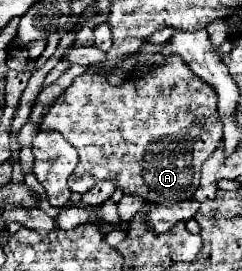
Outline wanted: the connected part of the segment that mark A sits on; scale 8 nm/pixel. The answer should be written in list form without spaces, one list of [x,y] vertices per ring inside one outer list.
[[[169,55],[163,65],[147,75],[137,75],[135,81],[125,79],[119,87],[109,85],[103,75],[79,75],[51,105],[43,117],[41,129],[59,131],[77,149],[79,163],[75,173],[69,177],[69,189],[73,193],[87,193],[93,183],[113,179],[119,187],[123,187],[123,191],[133,187],[135,193],[147,201],[167,207],[193,197],[201,177],[201,165],[213,155],[223,137],[215,89],[205,85],[205,81],[201,81],[177,55]]]

